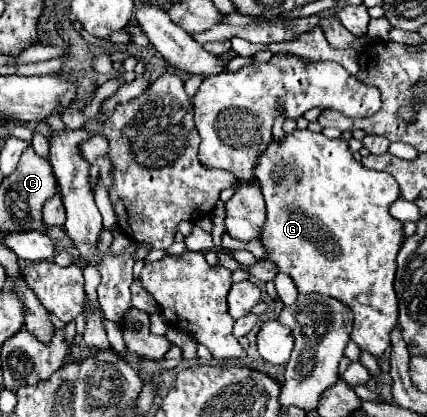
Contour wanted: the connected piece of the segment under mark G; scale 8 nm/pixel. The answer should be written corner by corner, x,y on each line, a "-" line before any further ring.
299,131
287,133
283,141
271,141
259,155
255,167
255,179
267,205
267,219
261,231
261,243
265,247
265,261
273,263
279,273
293,279
299,295
329,295
347,307
351,307
355,321
351,341
373,357
381,357
391,347
391,331
397,325
399,309
397,295
393,291
393,279
397,271
397,253
405,241
403,221
389,213
393,201
401,197
399,183
387,175
367,167
361,167
347,149
343,139
327,139
321,133

